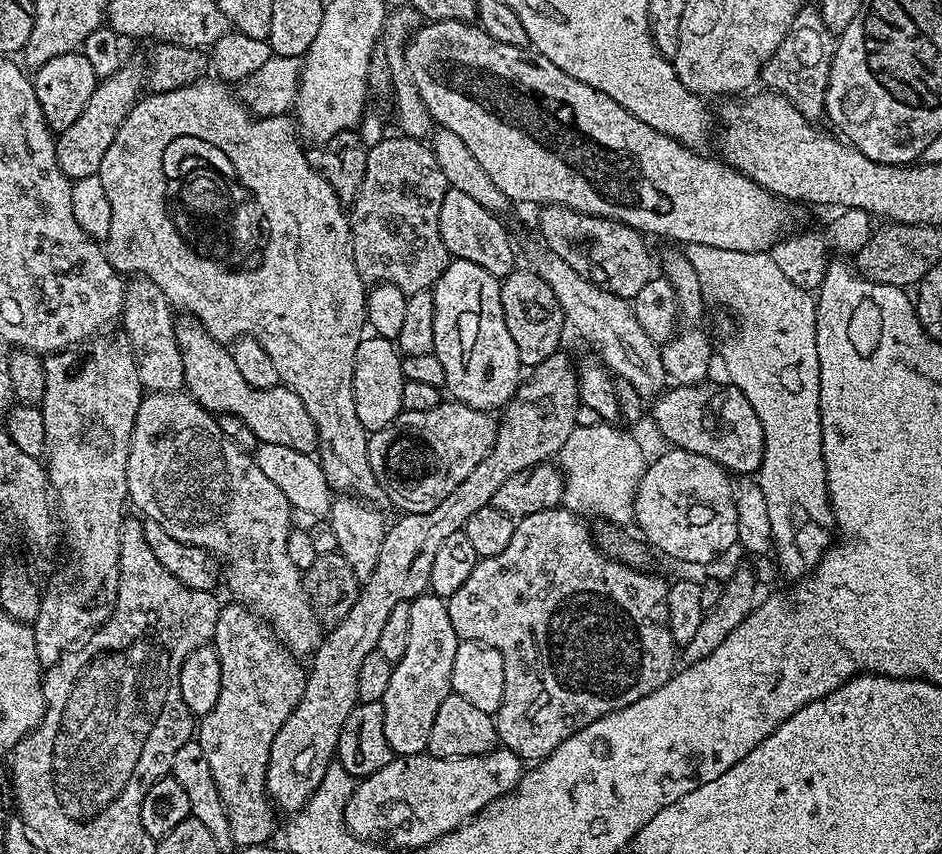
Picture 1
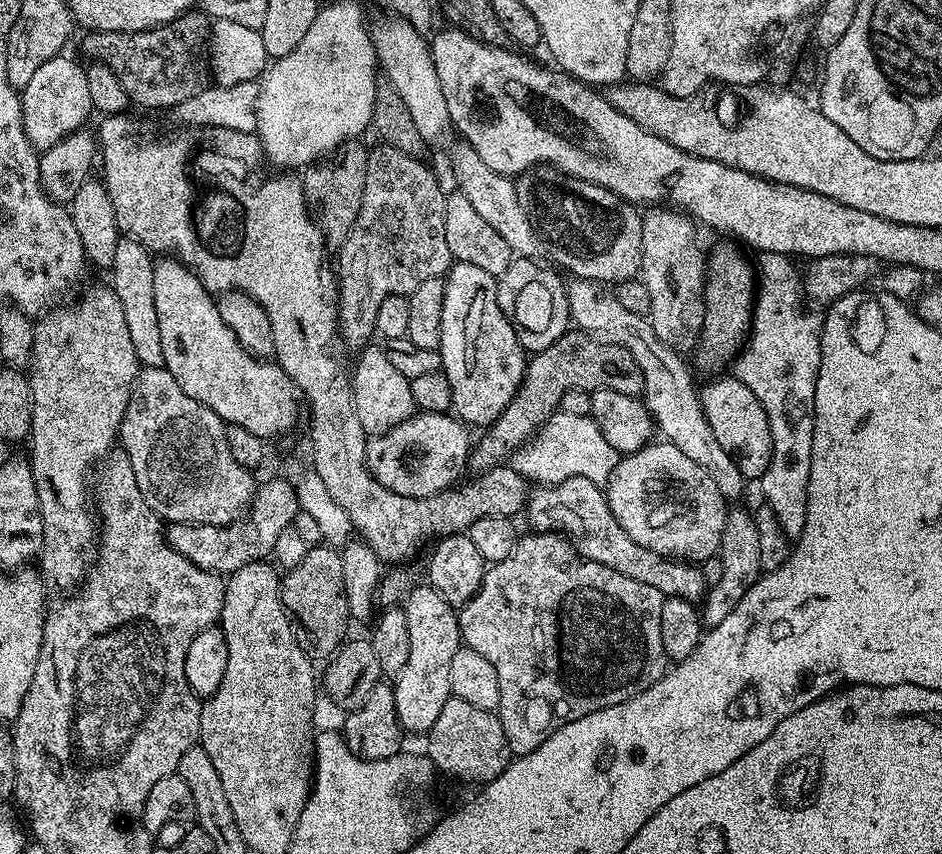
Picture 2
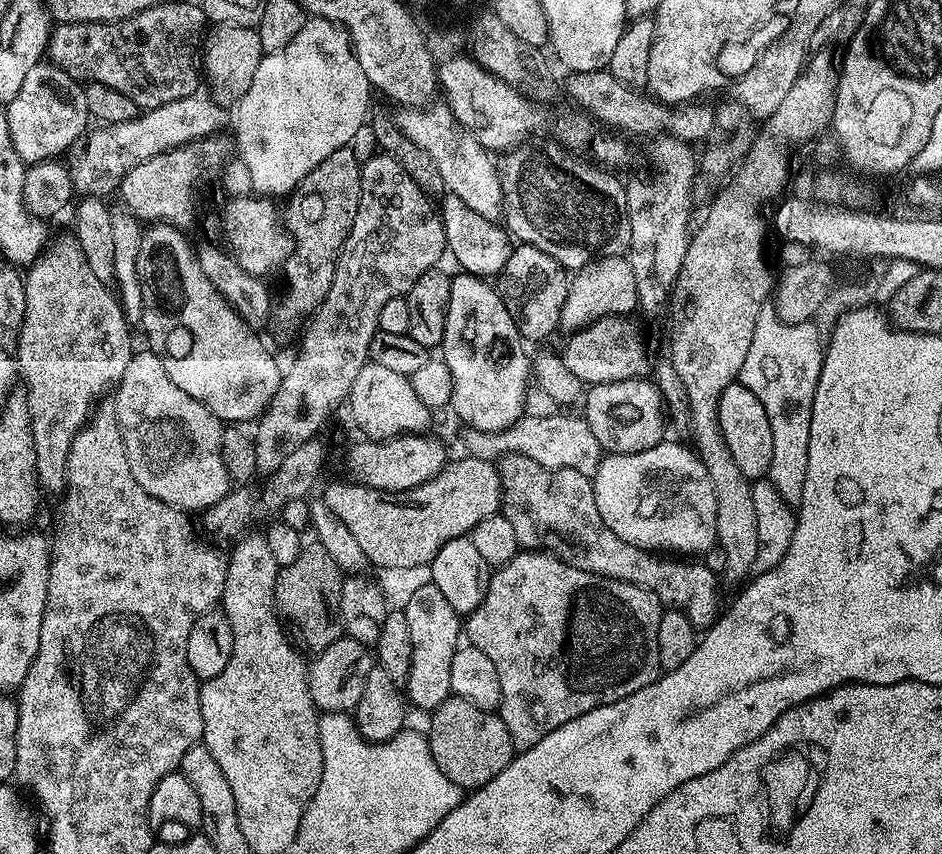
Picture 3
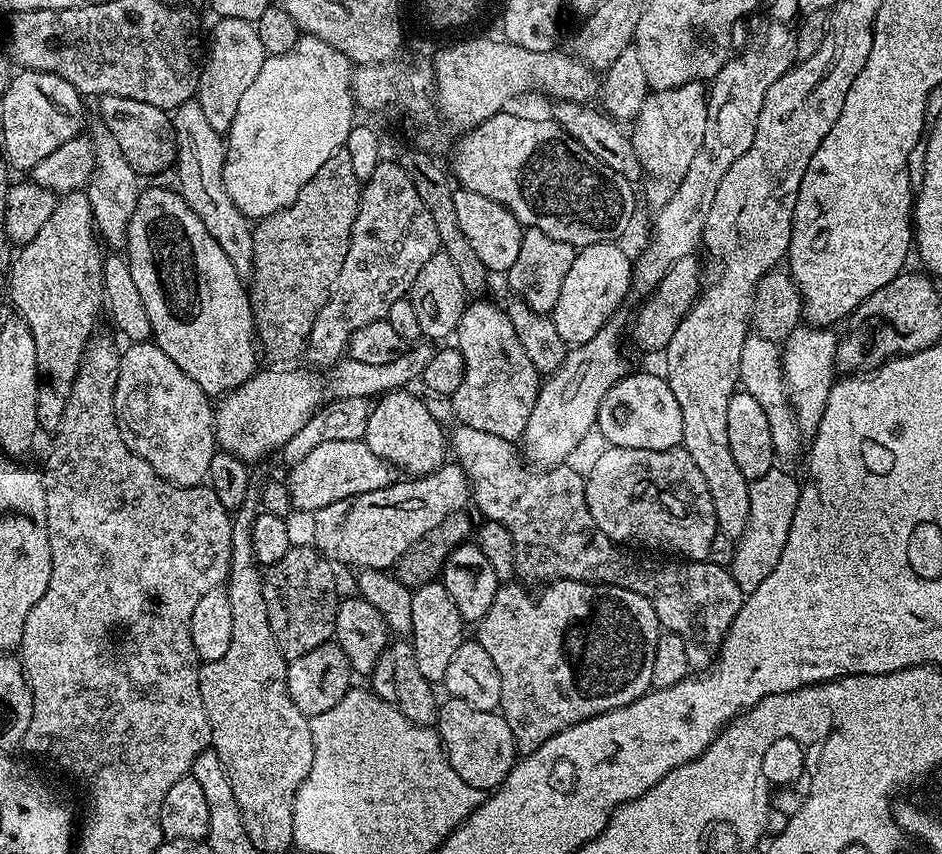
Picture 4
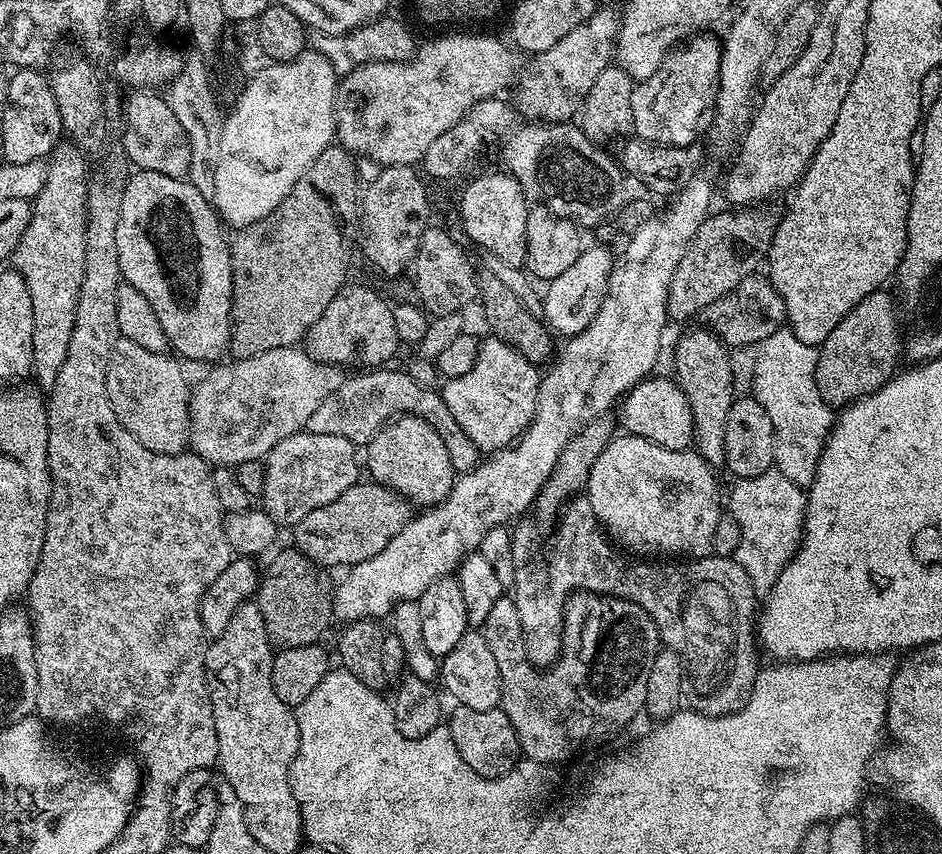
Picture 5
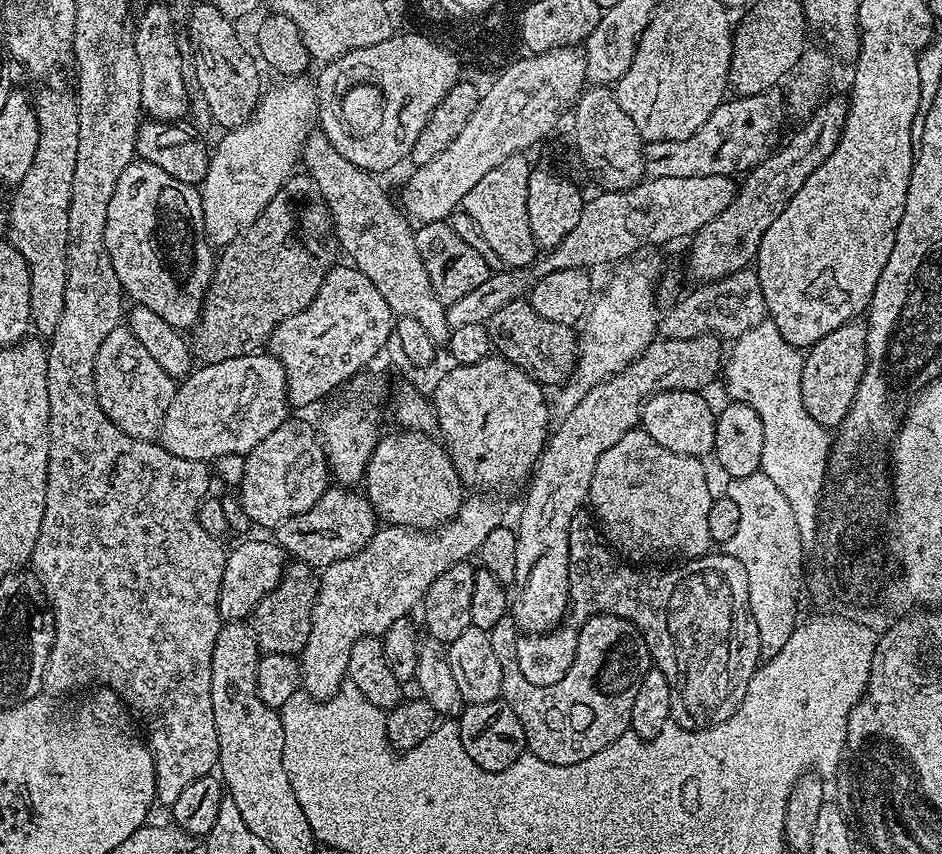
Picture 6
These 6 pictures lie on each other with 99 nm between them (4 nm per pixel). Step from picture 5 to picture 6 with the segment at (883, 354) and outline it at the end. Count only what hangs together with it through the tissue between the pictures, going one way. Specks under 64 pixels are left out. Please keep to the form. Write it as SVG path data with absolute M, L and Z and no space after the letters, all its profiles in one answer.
M859 319L838 326L838 330L830 330L826 338L818 338L818 342L814 342L812 347L804 352L802 402L814 422L829 430L839 429L854 402L854 396L858 394L867 357L868 325Z

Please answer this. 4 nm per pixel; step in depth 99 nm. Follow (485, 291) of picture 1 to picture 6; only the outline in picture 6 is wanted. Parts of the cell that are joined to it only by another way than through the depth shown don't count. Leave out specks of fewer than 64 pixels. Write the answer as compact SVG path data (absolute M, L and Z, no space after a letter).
M493 354L487 360L482 362L474 362L473 364L462 364L459 366L449 367L449 372L441 378L436 384L436 389L430 392L430 399L436 417L438 418L438 436L442 441L448 456L452 459L452 465L458 475L460 475L460 482L468 490L488 490L484 488L508 488L511 484L516 484L527 481L532 475L532 470L536 466L536 459L542 454L544 445L548 443L550 435L550 423L548 424L548 408L550 412L550 404L544 401L545 389L542 385L532 380L519 366L510 363L508 360L503 360L499 355Z

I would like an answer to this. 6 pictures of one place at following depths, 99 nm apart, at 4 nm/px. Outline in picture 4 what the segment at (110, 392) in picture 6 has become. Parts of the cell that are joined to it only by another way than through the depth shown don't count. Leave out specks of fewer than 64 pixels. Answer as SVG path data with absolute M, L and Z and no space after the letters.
M132 342L120 354L118 386L114 390L114 410L122 438L131 452L137 452L143 460L171 484L182 488L203 485L208 479L211 459L218 450L214 427L214 408L209 397L200 389L198 382L190 378L155 342Z

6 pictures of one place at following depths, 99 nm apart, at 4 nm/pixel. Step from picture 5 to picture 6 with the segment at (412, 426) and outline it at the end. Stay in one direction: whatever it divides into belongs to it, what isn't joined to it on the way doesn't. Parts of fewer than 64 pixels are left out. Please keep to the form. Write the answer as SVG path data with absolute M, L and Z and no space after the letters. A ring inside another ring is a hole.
M377 440L362 481L363 491L381 521L401 528L431 530L458 514L466 499L466 489L447 451L436 452L436 464L440 464L440 468L420 464L424 456L408 456L408 460L416 460L416 464L392 464L392 460L404 460L404 456L388 456L388 444ZM404 468L408 468L408 472L404 472Z

